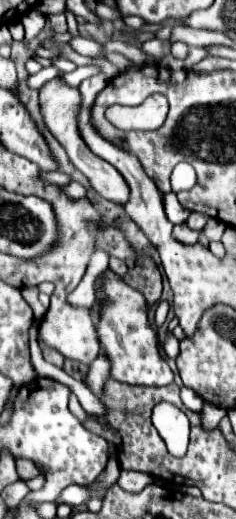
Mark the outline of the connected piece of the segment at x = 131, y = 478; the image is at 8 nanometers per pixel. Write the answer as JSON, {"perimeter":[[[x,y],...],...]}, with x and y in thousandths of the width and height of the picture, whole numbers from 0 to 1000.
{"perimeter":[[[508,904],[508,919],[500,919],[500,934],[542,950],[585,950],[644,927],[653,919],[619,911],[576,911],[576,908],[534,908],[534,904]]]}

